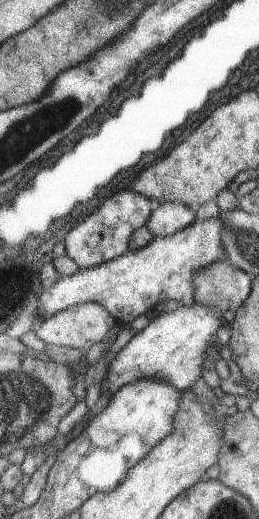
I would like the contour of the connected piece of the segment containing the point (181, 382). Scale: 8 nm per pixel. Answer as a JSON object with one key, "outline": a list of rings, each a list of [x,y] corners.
{"outline":[[[193,303],[189,306],[179,306],[176,310],[162,314],[149,321],[148,326],[143,328],[138,334],[135,334],[111,361],[107,371],[106,382],[103,382],[103,385],[101,383],[100,390],[104,388],[113,395],[122,387],[144,379],[160,380],[180,390],[193,387],[195,381],[202,375],[208,359],[208,356],[205,355],[207,353],[207,343],[217,333],[221,323],[224,323],[221,312],[219,317],[213,312],[216,312],[216,310],[209,305],[204,306],[203,304]]]}

